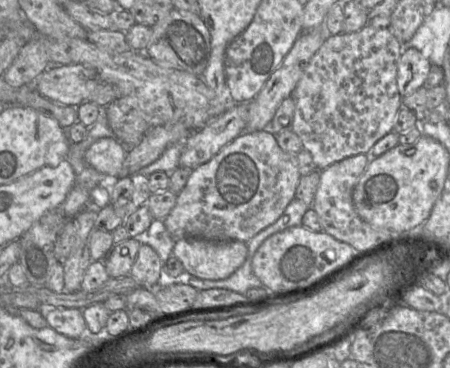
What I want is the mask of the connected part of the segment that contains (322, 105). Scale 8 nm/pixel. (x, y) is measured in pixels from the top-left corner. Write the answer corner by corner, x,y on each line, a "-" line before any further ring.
367,24
357,32
326,37
290,95
295,101
291,129
301,139
303,149
312,155
316,170
322,171
347,157
368,153
378,140
393,131
399,110
403,107
403,97
397,87
397,69
402,52
403,45
389,28

